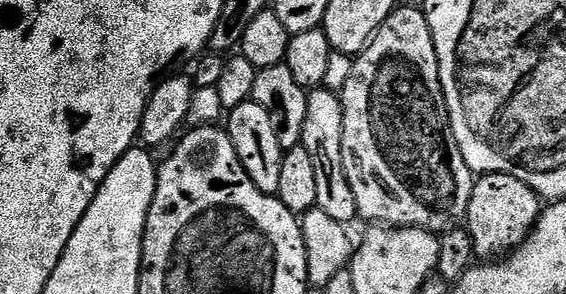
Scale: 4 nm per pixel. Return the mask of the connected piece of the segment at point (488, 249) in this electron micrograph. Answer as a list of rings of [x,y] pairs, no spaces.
[[[479,174],[465,219],[476,255],[483,260],[499,260],[519,247],[539,219],[541,205],[535,190],[515,174]]]

